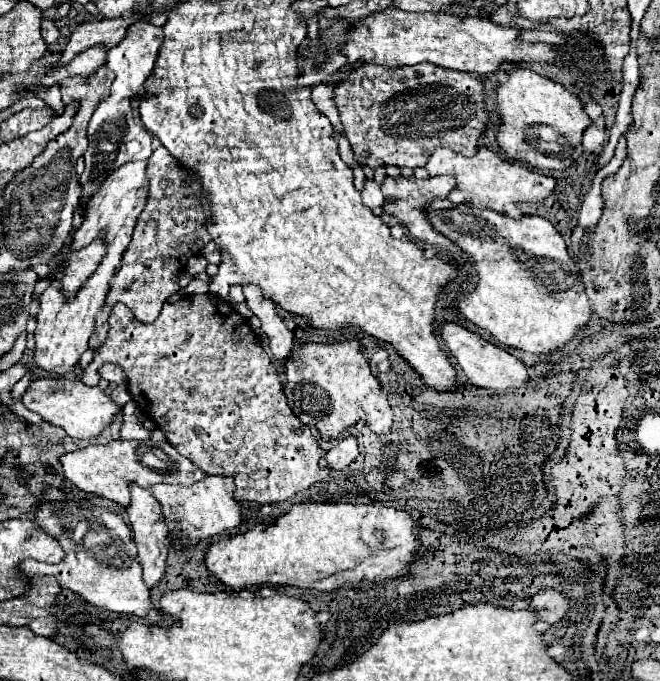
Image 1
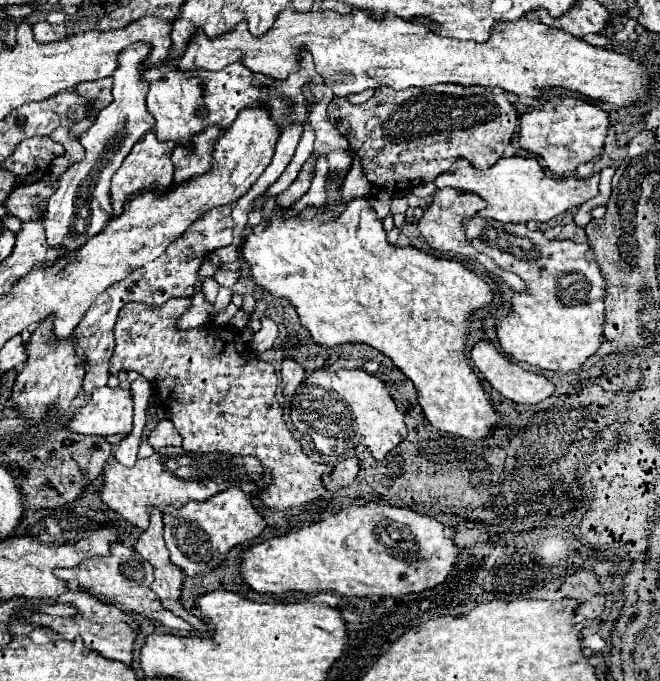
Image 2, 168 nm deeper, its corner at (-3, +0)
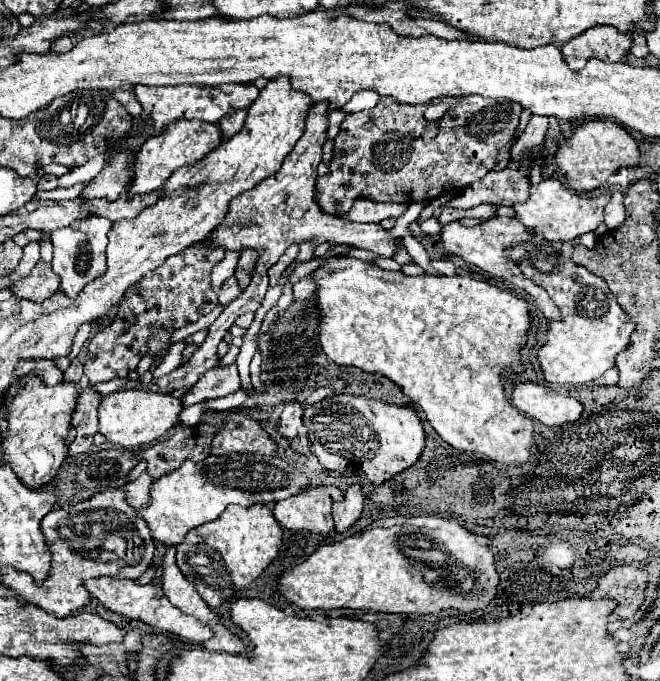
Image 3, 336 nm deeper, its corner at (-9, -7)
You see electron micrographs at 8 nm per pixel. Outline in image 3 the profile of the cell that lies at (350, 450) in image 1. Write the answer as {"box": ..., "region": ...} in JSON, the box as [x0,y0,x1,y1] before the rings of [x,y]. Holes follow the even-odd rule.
{"box":[332,484,364,532],"region":[[[352,484],[346,492],[344,492],[344,500],[336,502],[332,506],[332,516],[334,516],[334,524],[338,532],[344,532],[346,528],[350,528],[362,514],[364,508],[364,496],[360,490],[360,484]]]}

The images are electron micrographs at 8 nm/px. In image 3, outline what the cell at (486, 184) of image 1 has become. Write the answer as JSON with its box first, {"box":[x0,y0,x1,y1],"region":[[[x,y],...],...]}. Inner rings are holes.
{"box":[514,178,610,242],"region":[[[546,178],[540,184],[530,184],[530,196],[526,202],[514,204],[516,220],[520,220],[528,230],[534,234],[556,242],[556,240],[574,240],[586,232],[594,232],[596,226],[602,222],[604,206],[610,200],[610,194],[600,194],[596,198],[582,198],[574,190],[566,188],[560,180],[556,178]]]}

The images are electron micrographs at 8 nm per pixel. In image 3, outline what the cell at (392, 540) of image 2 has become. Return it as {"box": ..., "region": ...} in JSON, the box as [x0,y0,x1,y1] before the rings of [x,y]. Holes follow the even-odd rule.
{"box":[278,518,498,614],"region":[[[398,518],[376,520],[340,542],[322,544],[278,578],[278,592],[300,608],[356,608],[402,614],[434,614],[446,608],[480,610],[496,596],[496,586],[498,574],[492,552],[478,544],[466,528],[452,520],[442,520],[440,528],[426,528],[400,524]],[[418,562],[436,572],[418,572]]]}

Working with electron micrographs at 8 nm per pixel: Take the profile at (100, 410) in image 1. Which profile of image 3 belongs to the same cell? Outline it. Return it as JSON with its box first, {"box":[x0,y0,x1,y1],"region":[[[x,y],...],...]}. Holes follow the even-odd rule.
{"box":[98,390,182,448],"region":[[[120,390],[104,396],[98,406],[98,432],[104,434],[112,444],[122,448],[136,448],[148,444],[172,428],[182,410],[180,398],[164,392],[146,390]]]}

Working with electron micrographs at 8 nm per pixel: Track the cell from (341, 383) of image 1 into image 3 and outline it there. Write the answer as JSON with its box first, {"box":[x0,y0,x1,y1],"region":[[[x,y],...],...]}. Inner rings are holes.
{"box":[302,394,424,486],"region":[[[364,394],[328,396],[320,404],[308,406],[304,410],[302,422],[308,430],[306,432],[308,440],[314,444],[314,454],[326,470],[348,472],[344,476],[366,474],[374,486],[382,484],[384,480],[388,480],[394,474],[412,466],[418,460],[420,452],[424,450],[424,428],[422,428],[420,418],[416,416],[416,410],[412,406],[396,406],[396,404],[388,404],[384,400],[372,400]]]}

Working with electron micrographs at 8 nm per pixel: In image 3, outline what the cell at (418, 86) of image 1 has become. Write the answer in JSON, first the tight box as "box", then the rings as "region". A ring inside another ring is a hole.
{"box":[316,96,522,214],"region":[[[480,96],[442,98],[442,102],[448,104],[448,112],[438,122],[436,140],[430,142],[422,140],[426,104],[380,102],[374,110],[346,114],[334,138],[330,176],[322,176],[316,182],[320,192],[318,206],[328,214],[342,214],[350,210],[358,196],[374,202],[426,202],[482,180],[496,166],[498,152],[512,144],[522,106]]]}

